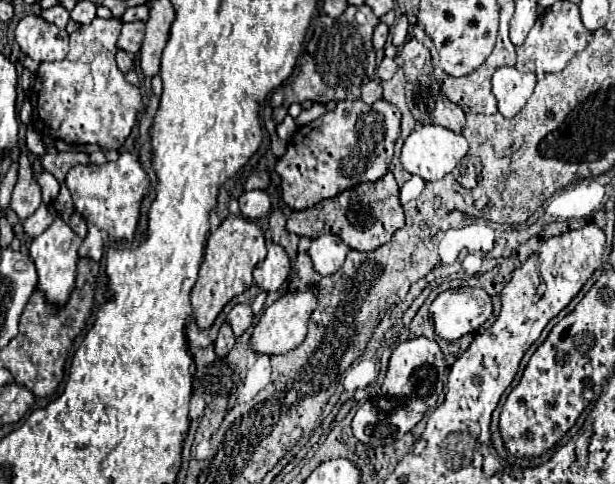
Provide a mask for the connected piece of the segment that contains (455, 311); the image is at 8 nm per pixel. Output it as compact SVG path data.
M479 287L447 289L437 295L429 313L435 333L441 339L453 341L477 331L493 315L493 301L491 295Z

